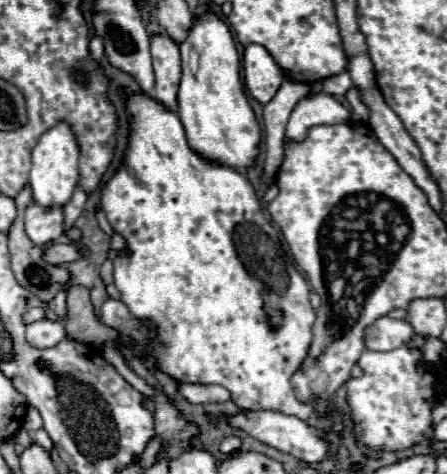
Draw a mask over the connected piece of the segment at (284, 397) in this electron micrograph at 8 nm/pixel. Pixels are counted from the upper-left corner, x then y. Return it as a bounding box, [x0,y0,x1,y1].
[101,92,345,436]

